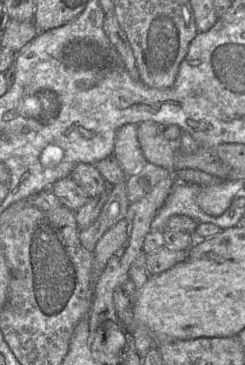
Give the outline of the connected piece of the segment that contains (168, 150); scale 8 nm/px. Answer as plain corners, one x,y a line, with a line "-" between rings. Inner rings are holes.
146,121
138,124
137,137
142,153
147,162
160,166
175,175
175,142
167,140
160,132
160,126
153,121

